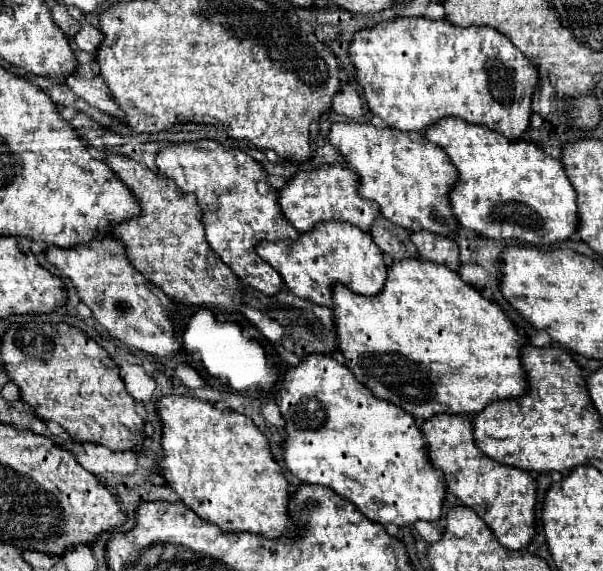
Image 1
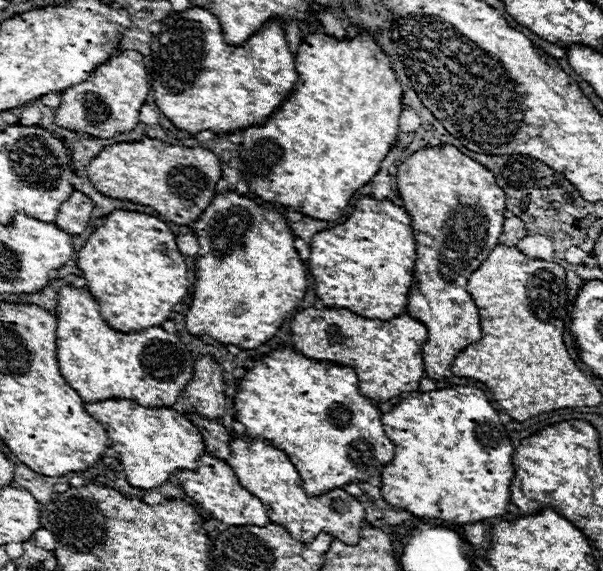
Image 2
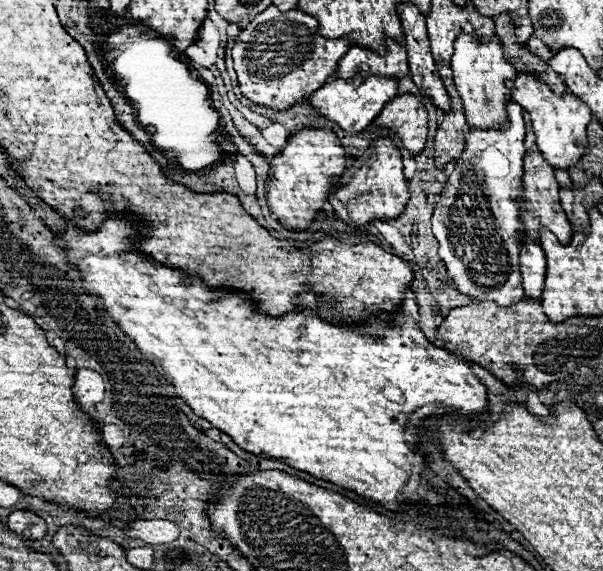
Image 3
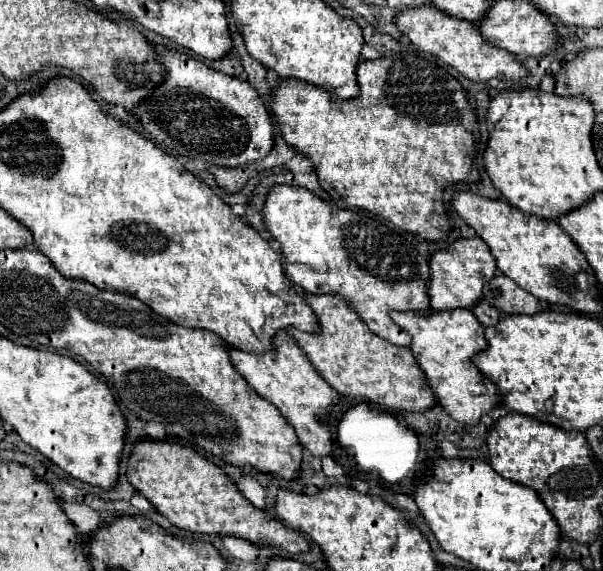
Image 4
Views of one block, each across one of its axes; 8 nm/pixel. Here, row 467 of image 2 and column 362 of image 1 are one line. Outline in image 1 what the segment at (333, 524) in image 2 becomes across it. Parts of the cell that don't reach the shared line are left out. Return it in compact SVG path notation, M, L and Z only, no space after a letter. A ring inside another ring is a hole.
M322 222L314 230L298 234L296 240L278 240L256 246L256 252L266 260L284 280L284 286L300 298L332 308L332 284L342 282L356 294L374 296L382 290L386 280L386 264L382 250L374 244L368 232L358 230L346 222Z

